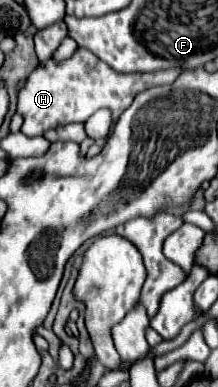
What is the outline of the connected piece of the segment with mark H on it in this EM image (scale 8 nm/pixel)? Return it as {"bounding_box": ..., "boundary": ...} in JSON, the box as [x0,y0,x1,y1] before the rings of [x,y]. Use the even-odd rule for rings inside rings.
{"bounding_box":[16,49,182,137],"boundary":[[[76,49],[76,53],[66,61],[48,59],[44,63],[38,63],[38,67],[28,77],[26,87],[18,95],[16,113],[24,117],[22,133],[28,137],[36,137],[60,125],[84,123],[98,109],[112,111],[112,117],[116,121],[116,117],[130,105],[130,97],[134,97],[138,91],[154,87],[154,83],[172,83],[180,73],[182,69],[166,69],[144,75],[120,75],[108,69],[108,65],[104,65],[98,57],[88,53],[88,49]]]}

